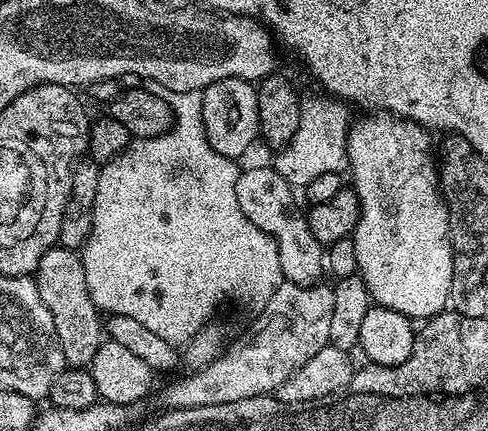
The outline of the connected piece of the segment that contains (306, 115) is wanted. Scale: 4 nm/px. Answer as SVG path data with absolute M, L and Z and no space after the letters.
M320 94L314 100L305 100L301 106L299 127L291 142L276 153L275 167L294 190L303 190L307 182L319 178L319 174L344 173L349 167L347 138L350 117L345 117L346 105L328 95Z

